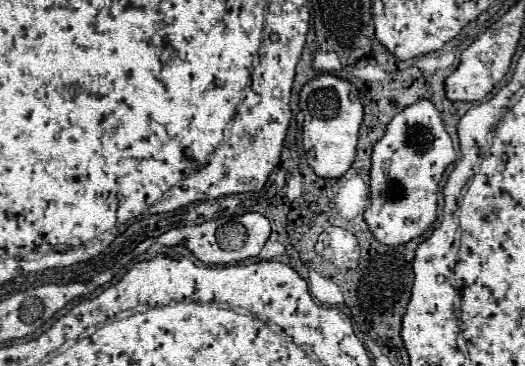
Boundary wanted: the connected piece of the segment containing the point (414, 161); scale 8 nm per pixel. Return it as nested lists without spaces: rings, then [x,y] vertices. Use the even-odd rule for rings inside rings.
[[[418,100],[392,118],[386,134],[374,144],[370,170],[370,208],[364,218],[380,244],[400,246],[422,236],[438,218],[438,184],[456,152],[442,118],[430,100]]]

